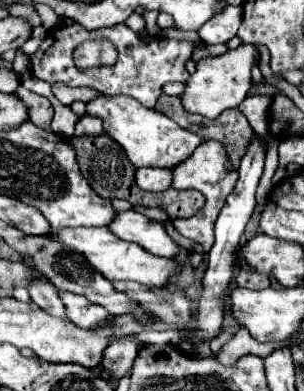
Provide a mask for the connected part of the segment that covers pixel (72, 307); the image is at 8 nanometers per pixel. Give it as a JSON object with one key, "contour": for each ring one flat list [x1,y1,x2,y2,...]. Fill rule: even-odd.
{"contour":[[58,289,58,295,66,307,66,315,70,317,72,323,78,323,78,327,94,327,110,319,108,311,104,307,98,307,90,303,86,297]]}

